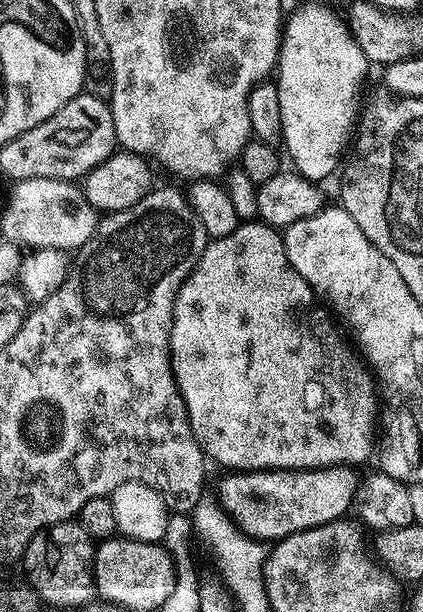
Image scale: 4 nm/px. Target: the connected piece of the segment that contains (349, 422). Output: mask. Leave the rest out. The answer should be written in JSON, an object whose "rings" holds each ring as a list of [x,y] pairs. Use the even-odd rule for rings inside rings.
{"rings":[[[241,222],[235,230],[231,230],[231,234],[227,234],[227,238],[210,240],[205,245],[195,270],[185,279],[177,295],[173,307],[173,325],[169,331],[169,350],[173,358],[173,377],[181,387],[181,397],[187,406],[193,436],[212,463],[214,460],[215,463],[229,468],[225,470],[268,472],[275,468],[290,470],[331,468],[335,464],[361,466],[372,452],[374,455],[373,435],[376,432],[378,435],[379,432],[379,392],[370,369],[363,363],[362,357],[350,347],[347,340],[345,345],[344,338],[337,333],[338,325],[336,323],[333,325],[328,315],[330,316],[330,313],[319,303],[312,286],[291,266],[285,253],[282,233],[272,228],[270,224]]]}

